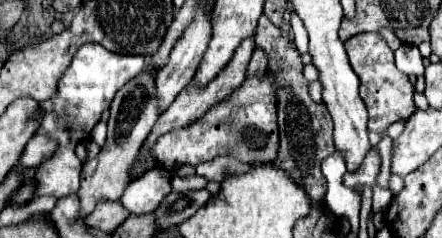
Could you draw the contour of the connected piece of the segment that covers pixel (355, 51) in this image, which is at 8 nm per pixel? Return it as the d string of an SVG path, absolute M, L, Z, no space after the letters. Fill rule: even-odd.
M360 33L350 37L348 41L344 41L350 65L354 69L354 73L360 77L360 95L364 99L364 105L368 109L368 131L374 131L378 135L382 135L382 139L377 147L382 158L380 173L378 175L378 184L381 187L388 188L389 178L391 177L391 146L392 139L386 135L386 129L400 121L400 119L408 119L414 113L414 85L410 83L408 75L404 75L402 71L398 71L396 63L394 63L394 51L386 45L386 41L382 41L376 33Z

